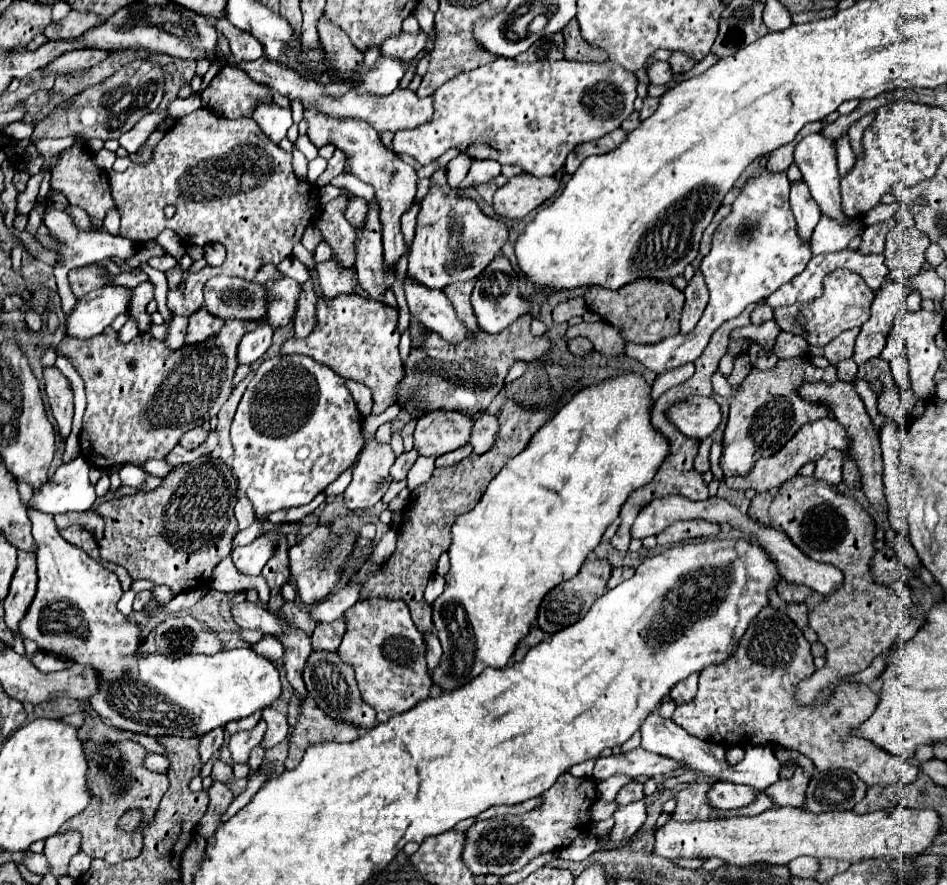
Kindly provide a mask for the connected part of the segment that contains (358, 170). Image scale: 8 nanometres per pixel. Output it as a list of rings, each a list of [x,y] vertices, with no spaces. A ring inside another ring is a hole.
[[[305,110],[305,120],[309,122],[309,138],[321,148],[323,144],[333,144],[343,150],[351,158],[351,174],[355,174],[365,184],[373,186],[375,196],[381,206],[381,224],[383,224],[383,248],[385,248],[385,264],[393,266],[407,250],[405,240],[401,236],[401,216],[411,208],[413,196],[417,192],[417,176],[415,170],[405,164],[397,154],[387,150],[379,138],[379,134],[369,128],[369,124],[359,120],[335,120],[321,112]]]

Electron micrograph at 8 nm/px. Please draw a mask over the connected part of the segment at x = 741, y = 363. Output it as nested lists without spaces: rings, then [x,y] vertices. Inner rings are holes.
[[[739,354],[739,356],[735,358],[735,370],[733,370],[733,372],[729,374],[729,378],[727,378],[729,386],[733,386],[733,388],[739,386],[749,374],[751,368],[749,356],[747,354]]]

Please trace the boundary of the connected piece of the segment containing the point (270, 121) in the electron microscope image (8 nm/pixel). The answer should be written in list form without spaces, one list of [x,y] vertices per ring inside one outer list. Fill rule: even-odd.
[[[277,104],[257,108],[257,112],[253,112],[251,118],[257,120],[257,124],[261,124],[261,130],[263,130],[275,144],[279,144],[279,142],[287,136],[289,126],[293,124],[293,120],[291,120],[291,110],[281,108],[281,106],[277,106]]]

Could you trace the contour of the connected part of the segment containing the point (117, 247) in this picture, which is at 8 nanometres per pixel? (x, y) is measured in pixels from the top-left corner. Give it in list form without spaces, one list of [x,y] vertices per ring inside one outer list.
[[[49,208],[46,211],[44,217],[44,224],[51,230],[51,234],[61,242],[61,248],[59,248],[59,254],[61,254],[61,262],[55,266],[55,278],[57,278],[57,294],[61,298],[61,306],[63,306],[63,314],[65,318],[71,314],[77,298],[73,296],[71,288],[69,288],[69,282],[67,282],[67,272],[73,270],[73,268],[79,268],[79,266],[87,266],[87,264],[93,264],[93,262],[103,262],[105,258],[121,258],[121,260],[127,260],[131,258],[133,254],[137,254],[141,250],[141,244],[129,240],[129,238],[123,238],[123,236],[113,236],[105,230],[99,230],[99,232],[93,232],[93,230],[87,230],[87,232],[81,232],[75,228],[75,224],[71,224],[71,218],[67,212],[63,210],[55,210],[55,208]]]

